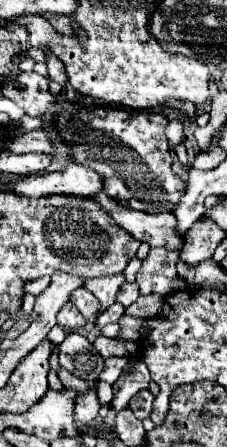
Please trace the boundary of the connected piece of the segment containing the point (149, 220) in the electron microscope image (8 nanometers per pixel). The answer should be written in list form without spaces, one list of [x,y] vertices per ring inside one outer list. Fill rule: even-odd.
[[[103,193],[97,195],[95,201],[103,205],[103,209],[117,221],[117,225],[149,247],[167,247],[167,251],[182,250],[185,236],[176,231],[177,220],[173,213],[149,215],[143,211],[131,211]]]

